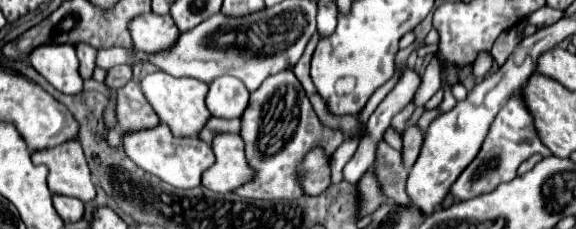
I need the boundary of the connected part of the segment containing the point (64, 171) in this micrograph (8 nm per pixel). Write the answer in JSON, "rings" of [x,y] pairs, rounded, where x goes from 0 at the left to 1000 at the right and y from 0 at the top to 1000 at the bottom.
{"rings":[[[118,616],[90,651],[63,659],[56,668],[56,703],[87,738],[83,817],[90,843],[122,852],[146,886],[167,860],[167,817],[139,616]]]}

